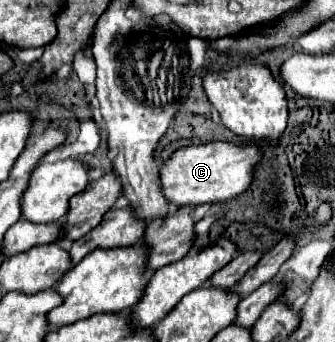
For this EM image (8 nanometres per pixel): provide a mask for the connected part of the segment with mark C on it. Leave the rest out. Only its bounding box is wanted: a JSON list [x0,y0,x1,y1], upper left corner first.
[161,142,263,206]

